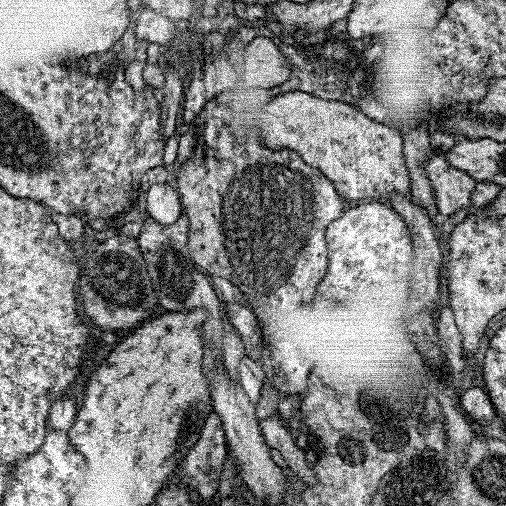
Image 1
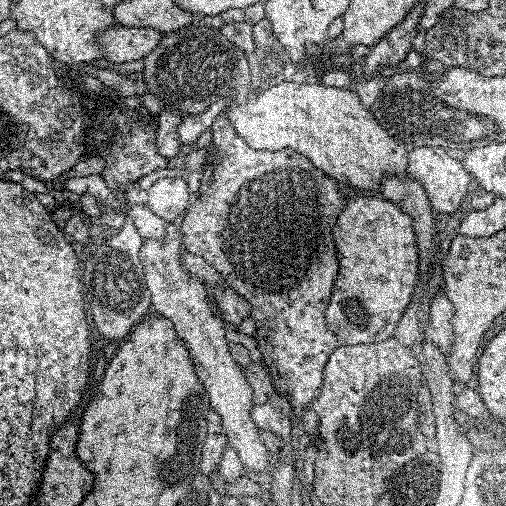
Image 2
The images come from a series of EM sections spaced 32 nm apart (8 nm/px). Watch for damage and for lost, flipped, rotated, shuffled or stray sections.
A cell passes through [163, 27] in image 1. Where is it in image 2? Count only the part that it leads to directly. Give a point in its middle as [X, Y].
[121, 45]

